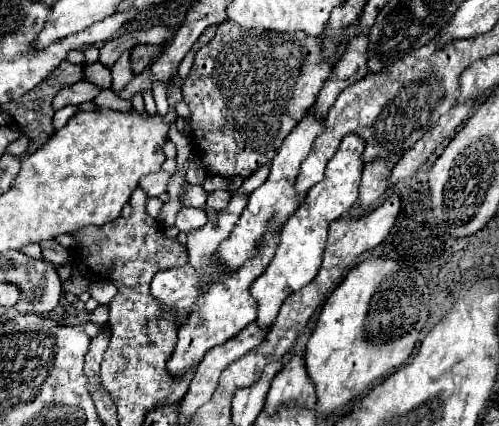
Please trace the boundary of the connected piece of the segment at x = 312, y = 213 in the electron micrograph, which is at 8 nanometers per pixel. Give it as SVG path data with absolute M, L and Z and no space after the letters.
M345 135L335 157L327 163L325 179L309 189L305 201L299 205L295 215L291 215L289 221L285 221L275 257L271 259L267 271L251 285L251 293L259 301L259 317L257 317L259 327L271 325L275 321L283 301L291 293L295 293L301 287L305 287L307 283L311 283L315 279L317 271L321 269L329 223L339 219L343 213L347 213L353 207L353 203L357 201L361 171L365 167L363 151L365 151L365 141L359 135Z

